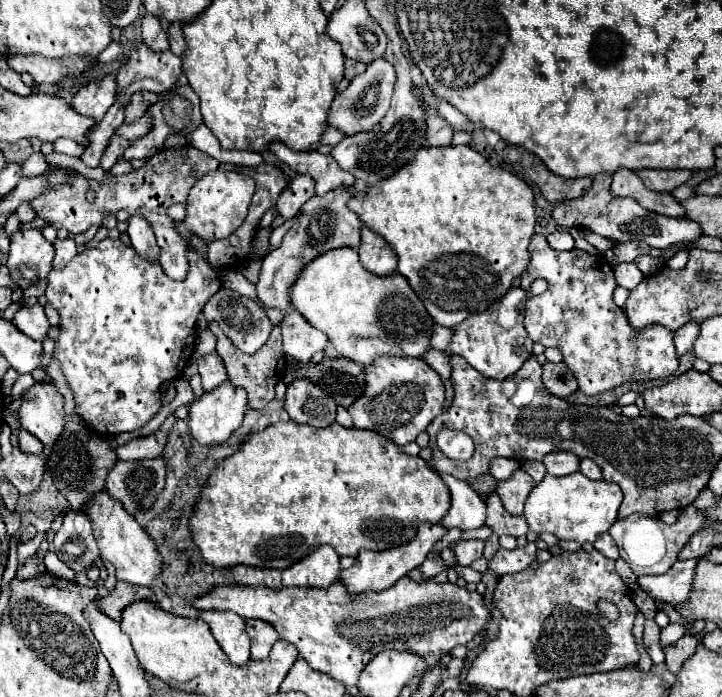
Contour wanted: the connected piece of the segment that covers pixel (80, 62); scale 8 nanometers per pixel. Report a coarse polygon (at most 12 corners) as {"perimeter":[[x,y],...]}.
{"perimeter":[[42,55],[8,57],[18,73],[36,83],[58,83],[76,75],[88,59],[46,59]]}

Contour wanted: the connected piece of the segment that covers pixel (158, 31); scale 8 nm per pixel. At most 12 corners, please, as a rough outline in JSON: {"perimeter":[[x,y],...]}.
{"perimeter":[[154,15],[142,19],[142,39],[154,53],[168,49],[168,37]]}

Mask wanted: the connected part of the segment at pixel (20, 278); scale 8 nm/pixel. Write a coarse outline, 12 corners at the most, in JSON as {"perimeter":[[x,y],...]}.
{"perimeter":[[38,229],[10,235],[6,265],[20,289],[46,279],[54,247]]}

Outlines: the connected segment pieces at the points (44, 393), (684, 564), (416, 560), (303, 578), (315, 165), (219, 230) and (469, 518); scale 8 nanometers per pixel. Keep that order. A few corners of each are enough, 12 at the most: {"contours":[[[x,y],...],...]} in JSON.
{"contours":[[[52,383],[28,389],[20,423],[48,447],[66,427],[64,397]],[[696,559],[676,561],[668,573],[640,577],[646,593],[672,607],[692,595]],[[424,523],[412,543],[360,551],[340,583],[356,599],[382,591],[422,565],[446,533]],[[320,545],[282,571],[284,587],[328,589],[340,557]],[[284,143],[272,153],[316,181],[316,195],[352,187],[354,177],[332,155],[298,153]],[[212,171],[188,195],[182,237],[228,237],[246,219],[254,179]],[[442,475],[452,507],[446,529],[470,531],[486,521],[486,503],[466,481]]]}

